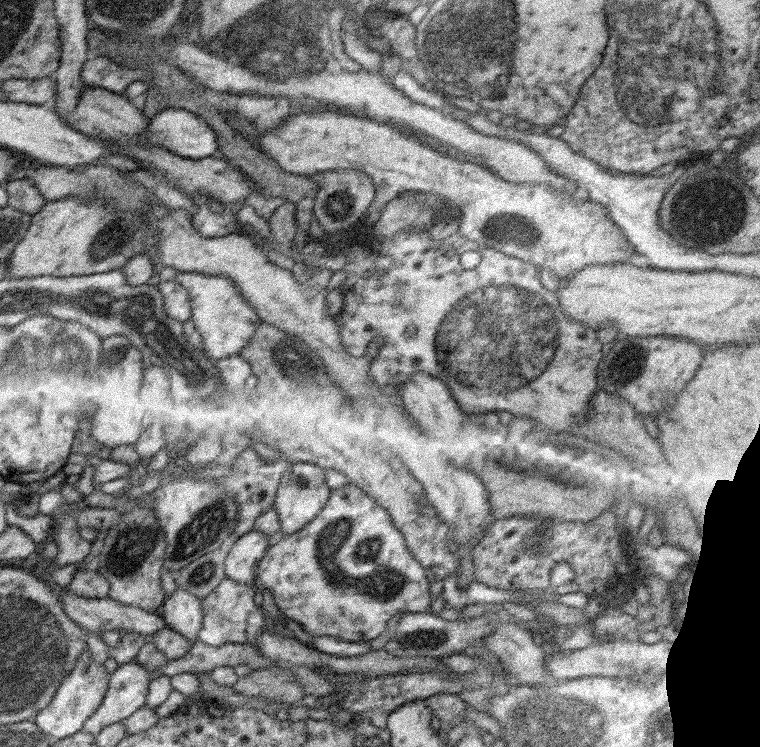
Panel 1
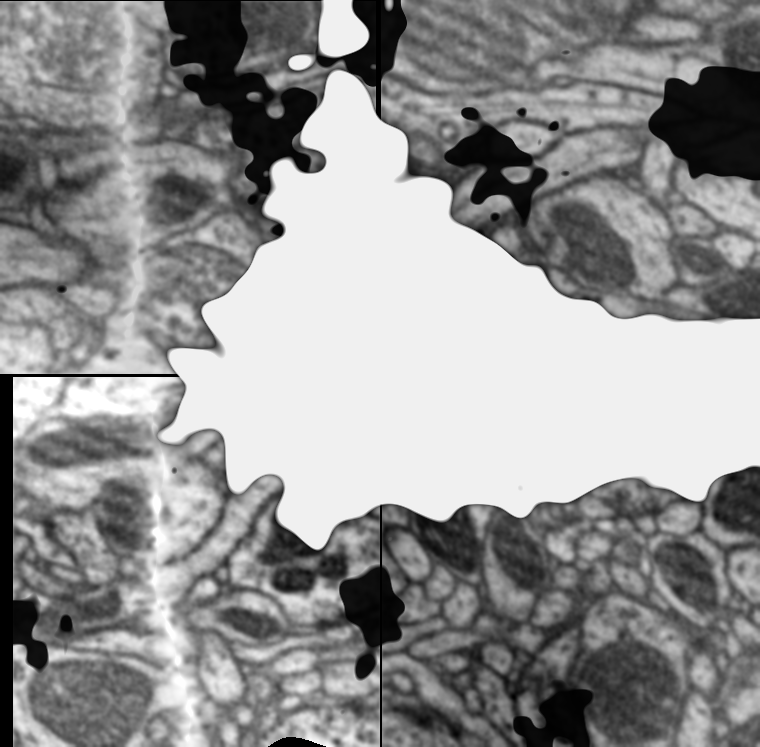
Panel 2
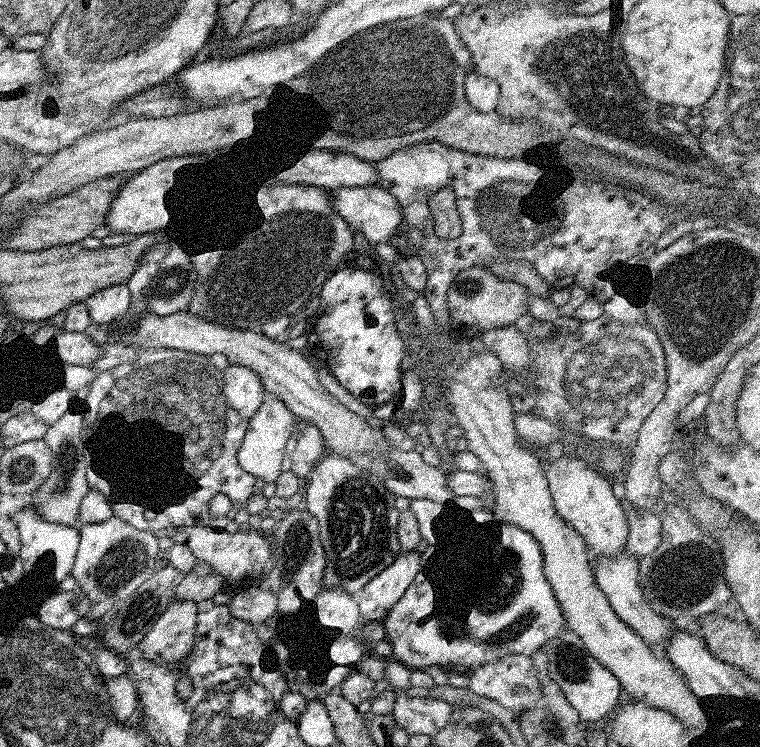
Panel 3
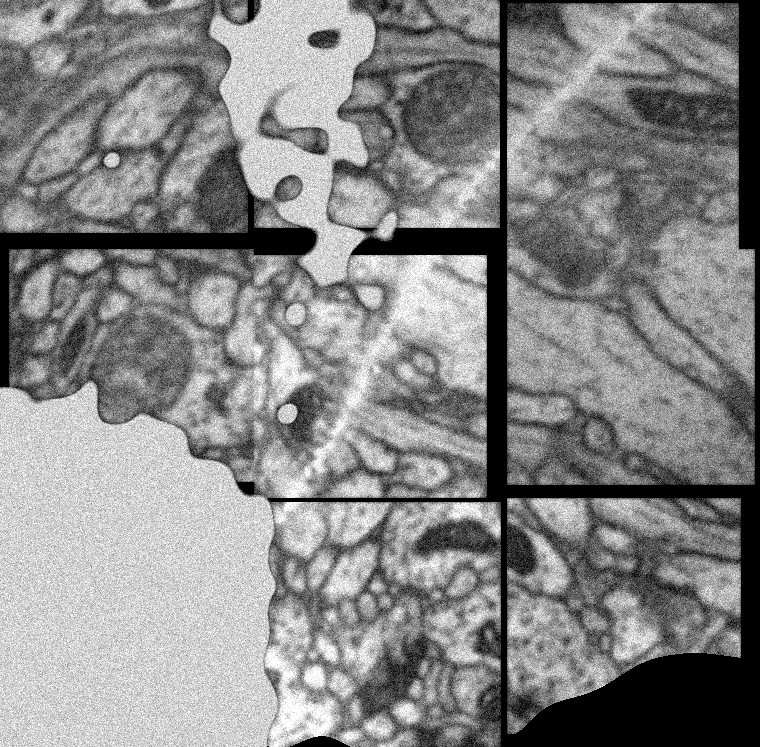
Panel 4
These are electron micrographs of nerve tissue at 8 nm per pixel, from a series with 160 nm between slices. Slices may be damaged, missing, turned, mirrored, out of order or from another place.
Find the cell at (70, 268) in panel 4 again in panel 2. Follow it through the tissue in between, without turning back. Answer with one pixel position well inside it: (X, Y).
(737, 250)

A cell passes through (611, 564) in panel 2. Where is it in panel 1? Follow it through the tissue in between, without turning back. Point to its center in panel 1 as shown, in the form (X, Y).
(12, 544)

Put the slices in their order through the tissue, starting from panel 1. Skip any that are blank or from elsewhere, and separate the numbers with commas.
1, 2, 3, 4

